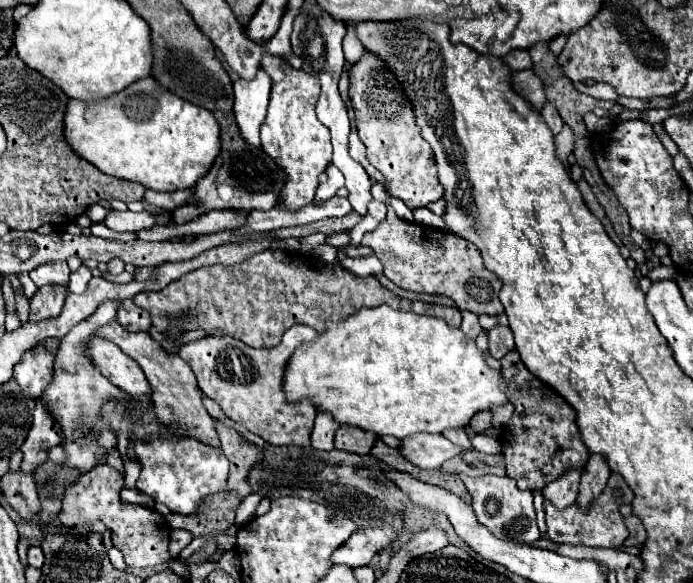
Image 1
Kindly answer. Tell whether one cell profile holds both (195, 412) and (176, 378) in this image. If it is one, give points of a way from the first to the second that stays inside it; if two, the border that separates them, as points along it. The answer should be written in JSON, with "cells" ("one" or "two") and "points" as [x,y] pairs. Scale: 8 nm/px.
{"cells":"one","points":[[181,395]]}

